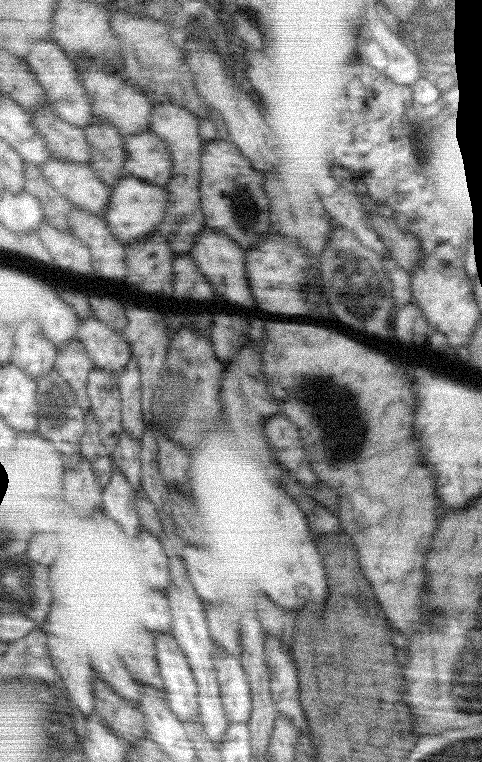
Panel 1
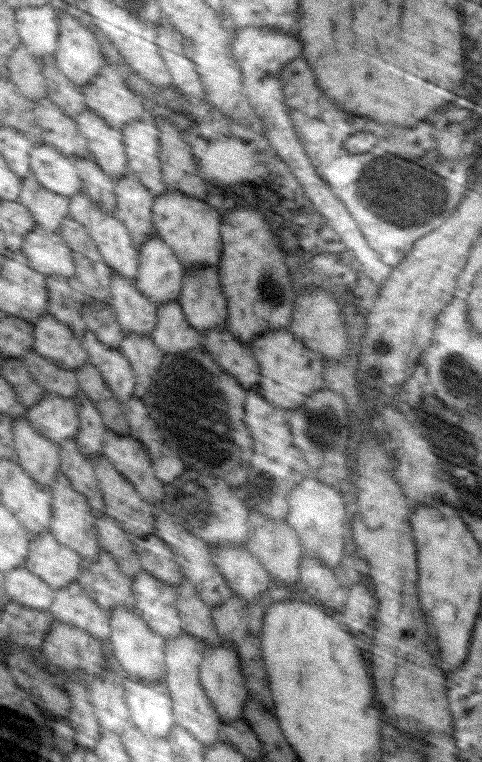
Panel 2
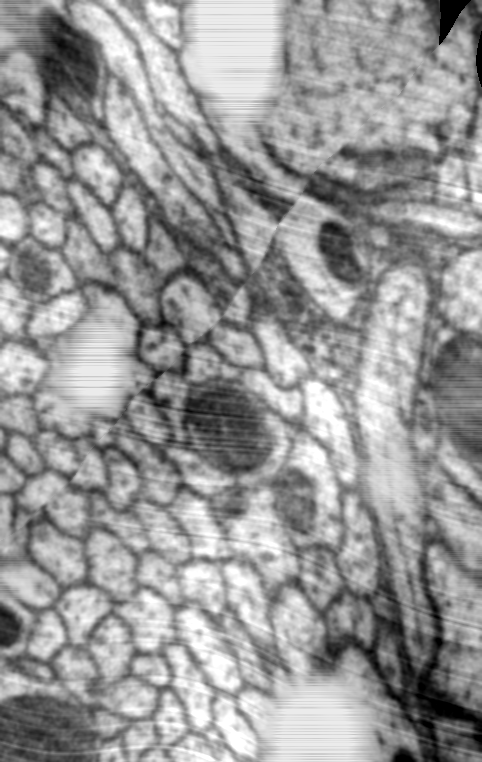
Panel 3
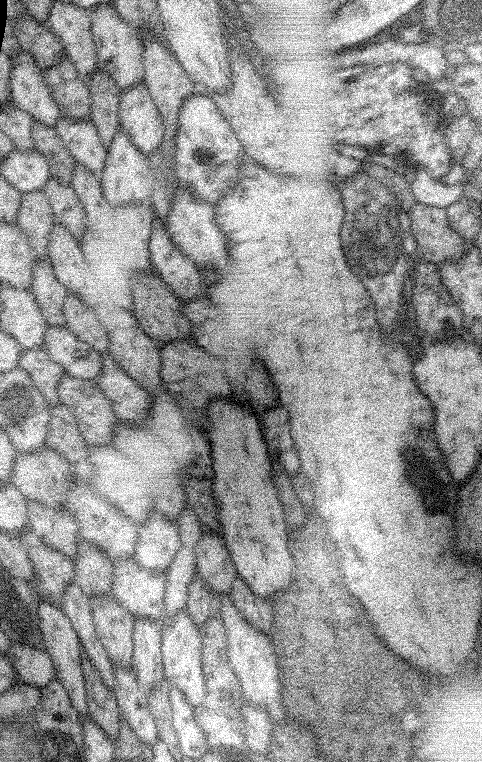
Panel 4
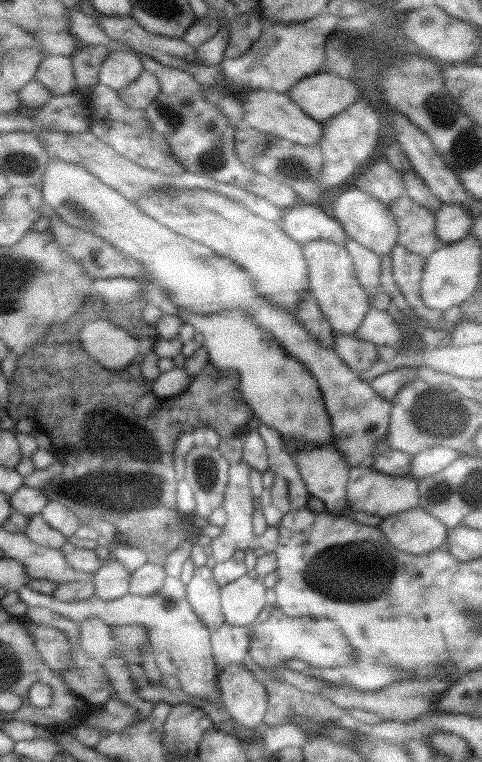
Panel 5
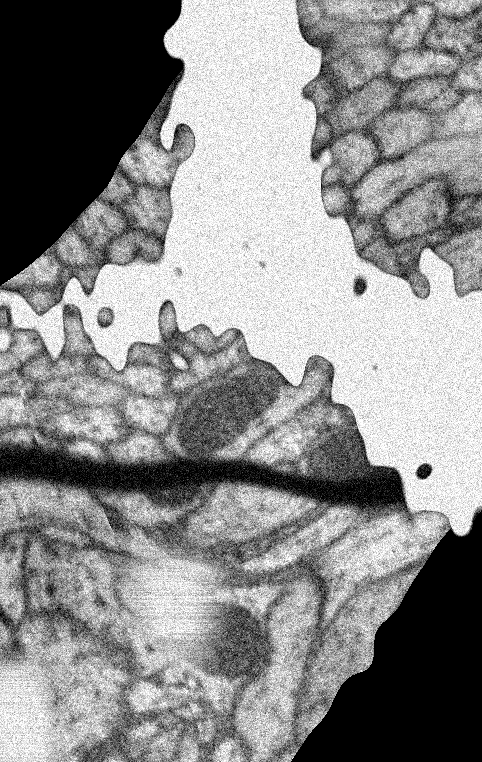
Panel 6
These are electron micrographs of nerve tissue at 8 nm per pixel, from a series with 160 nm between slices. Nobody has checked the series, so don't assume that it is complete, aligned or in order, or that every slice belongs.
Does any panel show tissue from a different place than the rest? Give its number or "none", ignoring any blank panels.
5

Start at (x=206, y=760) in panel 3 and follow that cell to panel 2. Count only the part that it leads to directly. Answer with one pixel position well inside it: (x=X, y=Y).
(x=154, y=755)

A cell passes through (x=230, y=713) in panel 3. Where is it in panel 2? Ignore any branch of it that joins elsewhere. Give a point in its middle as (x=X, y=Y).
(x=193, y=711)

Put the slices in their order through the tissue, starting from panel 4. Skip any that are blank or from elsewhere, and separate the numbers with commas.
4, 1, 6, 2, 3

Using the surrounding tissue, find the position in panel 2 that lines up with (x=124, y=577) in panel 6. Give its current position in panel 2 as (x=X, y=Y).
(x=345, y=145)

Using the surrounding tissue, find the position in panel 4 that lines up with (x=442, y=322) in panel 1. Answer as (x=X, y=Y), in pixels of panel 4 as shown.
(x=444, y=289)

